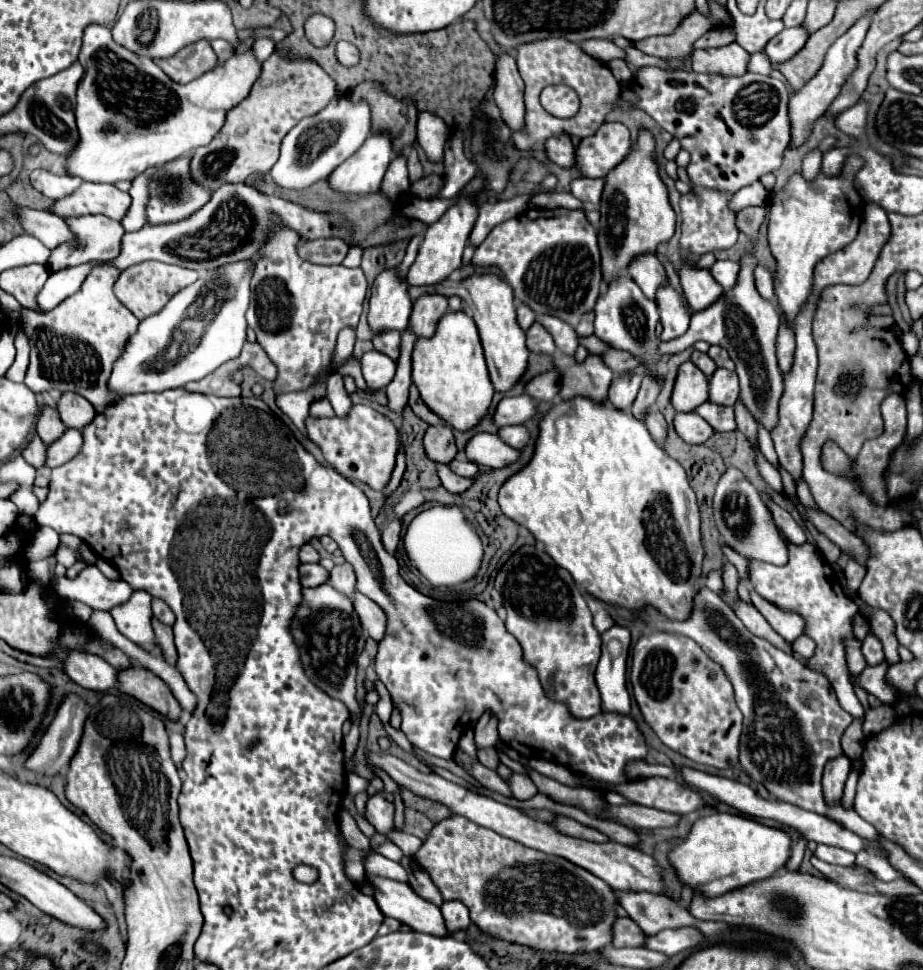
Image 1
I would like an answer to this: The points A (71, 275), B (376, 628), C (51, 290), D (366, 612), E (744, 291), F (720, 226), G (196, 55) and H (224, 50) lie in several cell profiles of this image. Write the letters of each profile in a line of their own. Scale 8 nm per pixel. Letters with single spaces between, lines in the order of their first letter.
A C
B D
E
F
G
H

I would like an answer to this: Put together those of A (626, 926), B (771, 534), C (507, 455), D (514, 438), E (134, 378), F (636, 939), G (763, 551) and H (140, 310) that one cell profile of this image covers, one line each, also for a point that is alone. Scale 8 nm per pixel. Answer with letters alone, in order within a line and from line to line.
A F
B G
C
D
E
H

